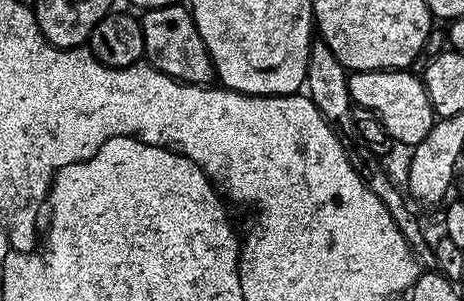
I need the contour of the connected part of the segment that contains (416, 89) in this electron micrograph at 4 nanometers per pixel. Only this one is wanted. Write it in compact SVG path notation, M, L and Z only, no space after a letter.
M383 70L381 72L350 72L347 82L351 101L357 107L367 108L377 114L391 141L407 146L420 143L432 130L436 117L428 102L426 87L410 70Z

